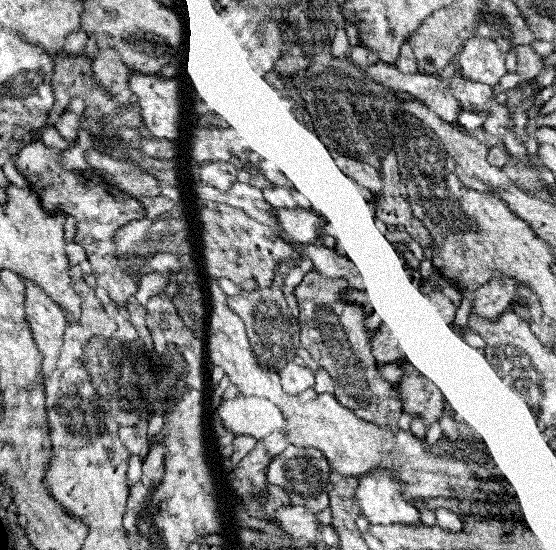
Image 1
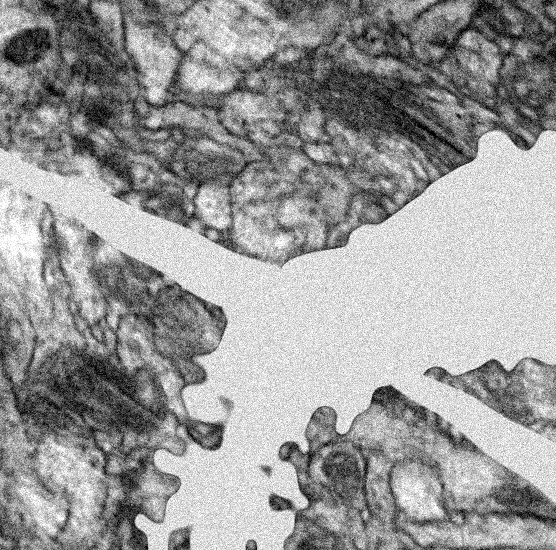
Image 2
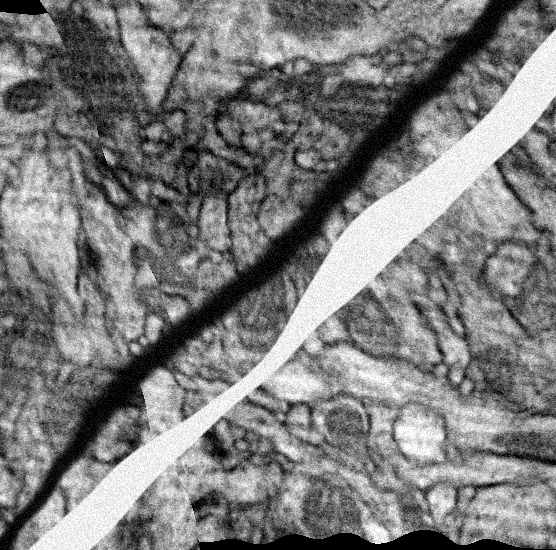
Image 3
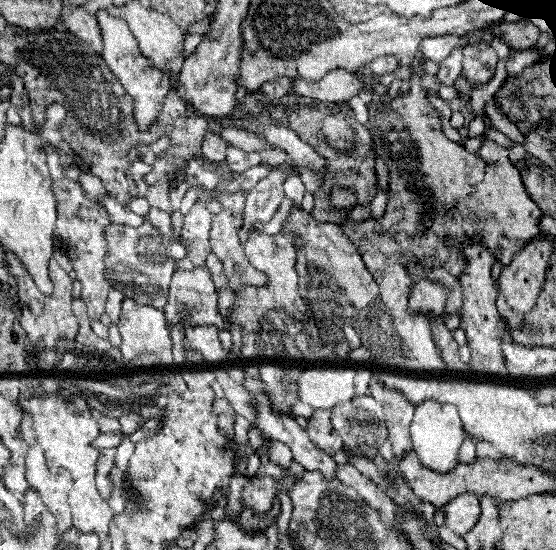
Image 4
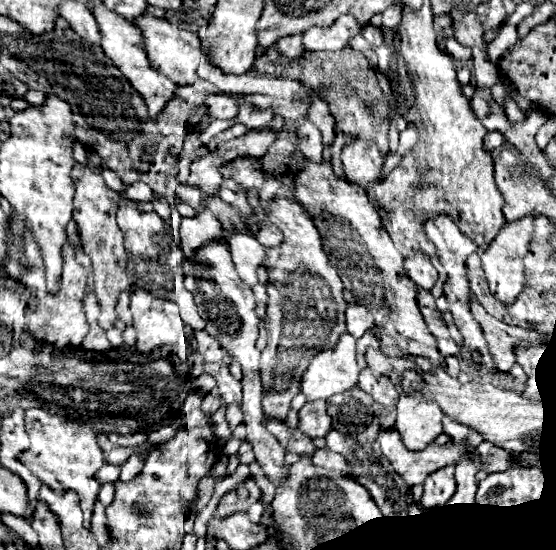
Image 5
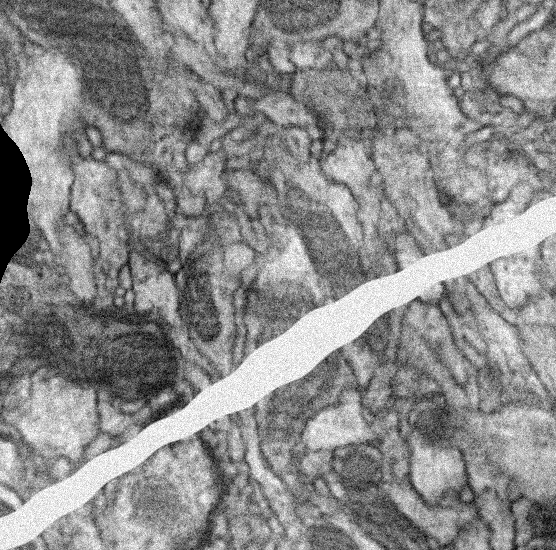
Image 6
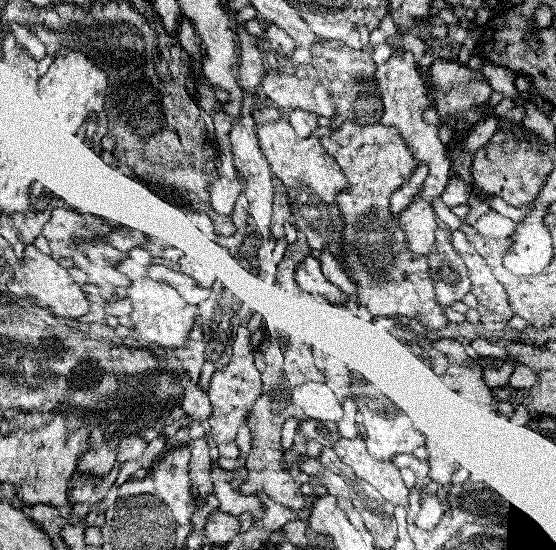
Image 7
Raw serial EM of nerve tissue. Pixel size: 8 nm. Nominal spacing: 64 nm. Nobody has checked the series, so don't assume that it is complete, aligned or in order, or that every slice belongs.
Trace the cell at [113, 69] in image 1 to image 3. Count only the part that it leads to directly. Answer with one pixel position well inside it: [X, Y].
[104, 15]

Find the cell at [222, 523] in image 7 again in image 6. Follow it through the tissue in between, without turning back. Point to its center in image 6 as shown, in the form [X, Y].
[251, 529]

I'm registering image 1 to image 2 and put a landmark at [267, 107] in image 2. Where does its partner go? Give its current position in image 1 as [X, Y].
[221, 144]

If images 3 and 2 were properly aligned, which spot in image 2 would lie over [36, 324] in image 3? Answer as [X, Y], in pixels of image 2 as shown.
[8, 312]

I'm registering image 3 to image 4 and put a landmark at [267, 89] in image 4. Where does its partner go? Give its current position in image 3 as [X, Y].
[285, 67]

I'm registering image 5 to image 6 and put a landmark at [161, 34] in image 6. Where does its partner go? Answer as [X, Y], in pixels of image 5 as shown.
[158, 76]

